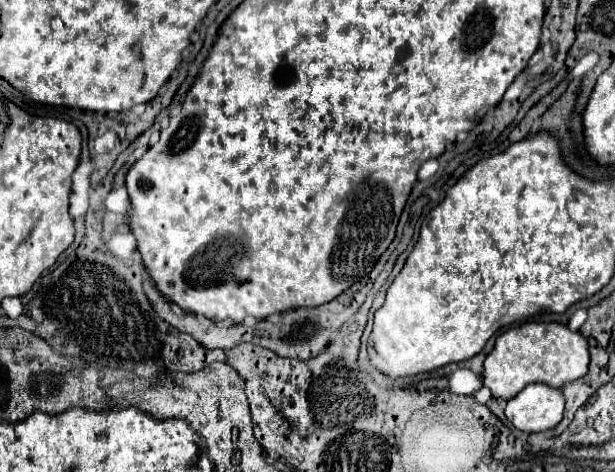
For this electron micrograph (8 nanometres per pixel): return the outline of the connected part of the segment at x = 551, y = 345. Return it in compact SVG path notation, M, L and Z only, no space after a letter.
M523 323L501 333L493 351L483 363L483 385L495 399L509 401L529 383L545 383L561 389L565 383L575 381L587 373L589 351L581 333L569 331L559 323Z

